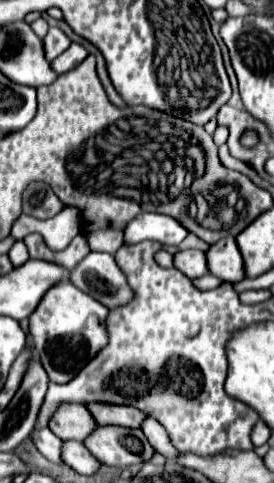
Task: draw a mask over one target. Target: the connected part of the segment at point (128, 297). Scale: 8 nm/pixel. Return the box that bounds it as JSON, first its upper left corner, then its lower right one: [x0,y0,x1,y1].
[71,252,133,310]

